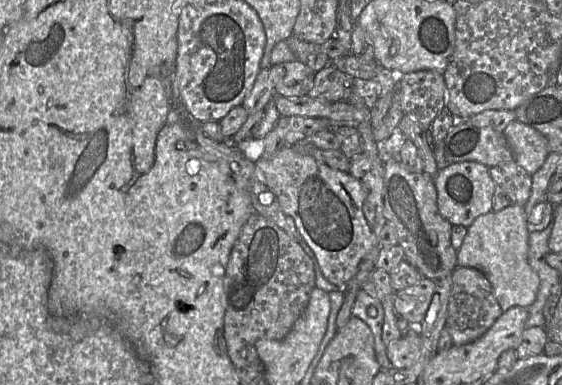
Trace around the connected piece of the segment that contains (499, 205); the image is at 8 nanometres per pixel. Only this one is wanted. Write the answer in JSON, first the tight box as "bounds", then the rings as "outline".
{"bounds":[489,161,532,212],"outline":[[[516,161],[489,168],[495,183],[493,212],[517,205],[524,207],[532,189],[532,175],[519,166]]]}

